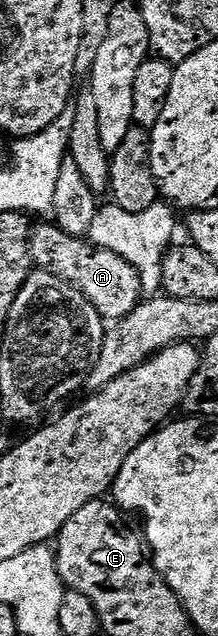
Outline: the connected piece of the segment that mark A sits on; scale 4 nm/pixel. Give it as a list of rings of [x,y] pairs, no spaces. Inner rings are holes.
[[[55,224],[50,230],[30,235],[29,257],[38,269],[76,288],[106,321],[116,322],[129,315],[142,299],[141,277],[134,266],[111,251],[71,237]]]

